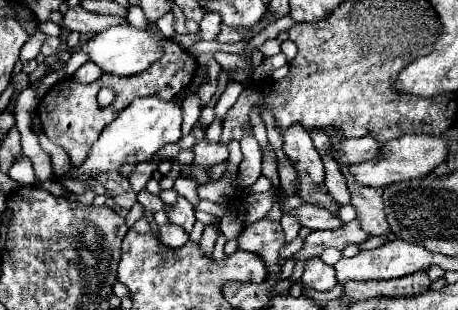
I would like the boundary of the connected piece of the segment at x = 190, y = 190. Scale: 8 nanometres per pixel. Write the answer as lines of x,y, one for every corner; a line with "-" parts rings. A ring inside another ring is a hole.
181,175
179,179
175,179
175,189
177,189
177,193
183,195
183,197
187,197
189,203
193,203
194,208
199,205
197,187
199,187
199,183
197,183
195,179
191,179
191,177
183,177
183,175

